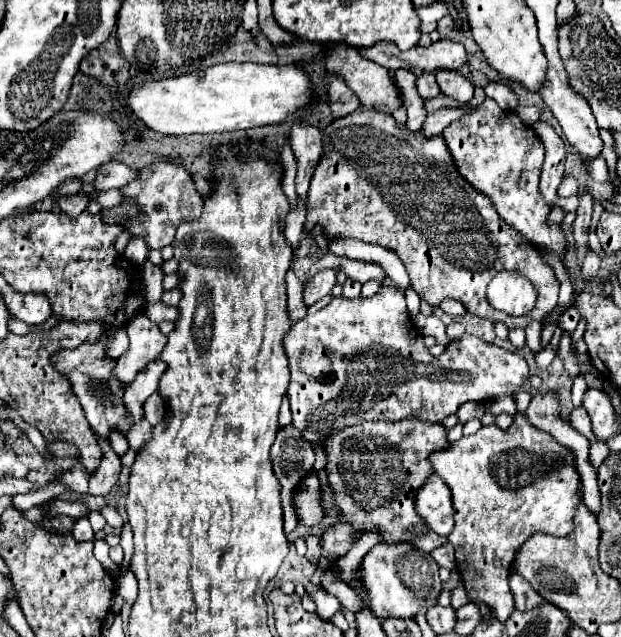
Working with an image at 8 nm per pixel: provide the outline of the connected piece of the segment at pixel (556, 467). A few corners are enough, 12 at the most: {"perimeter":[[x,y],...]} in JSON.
{"perimeter":[[525,412],[431,454],[471,602],[507,620],[519,548],[567,536],[575,456]]}

